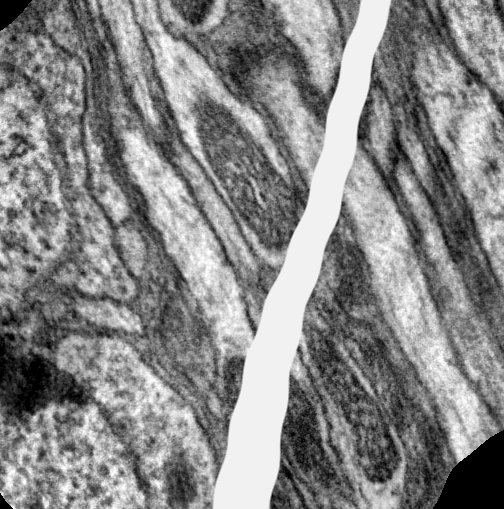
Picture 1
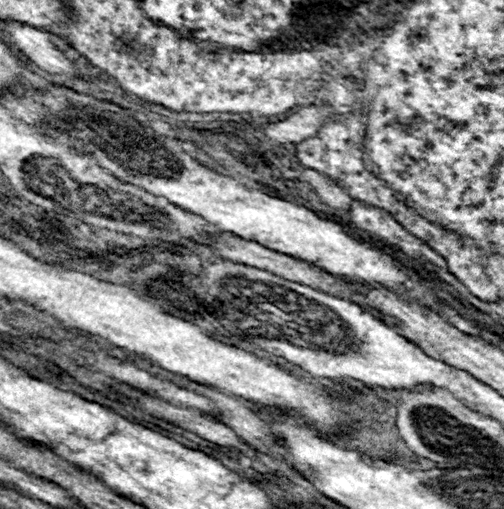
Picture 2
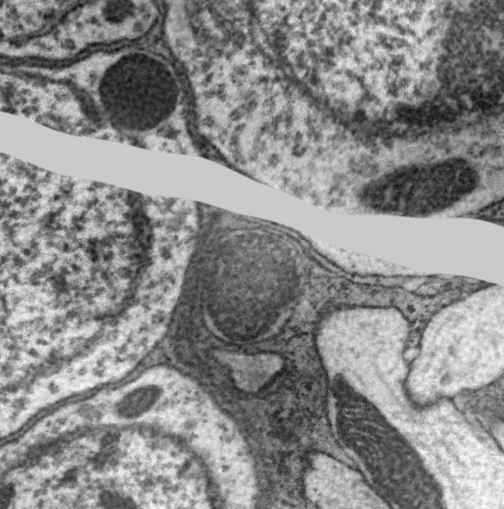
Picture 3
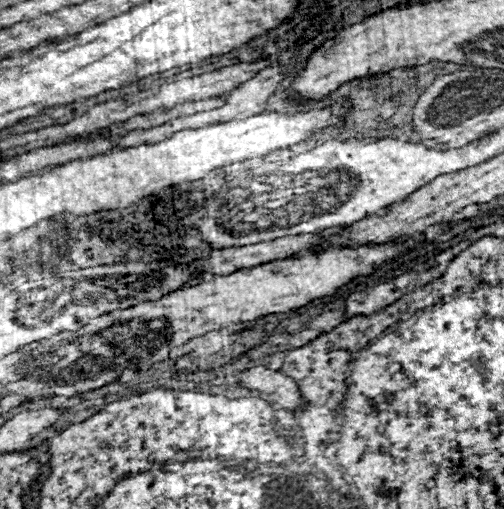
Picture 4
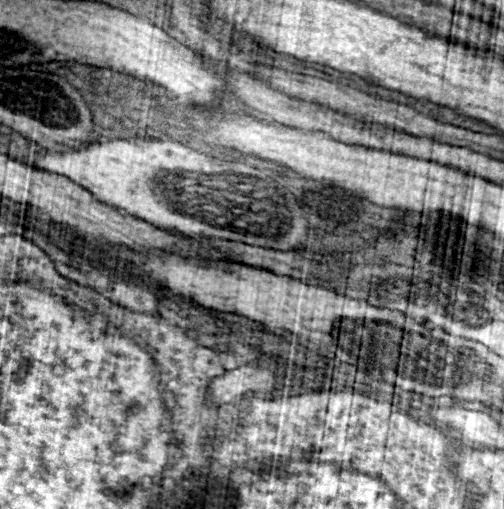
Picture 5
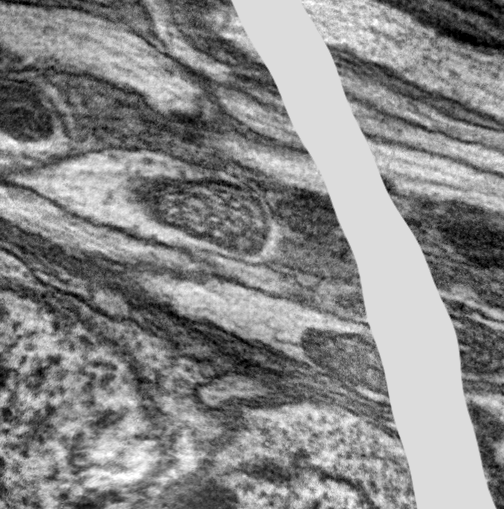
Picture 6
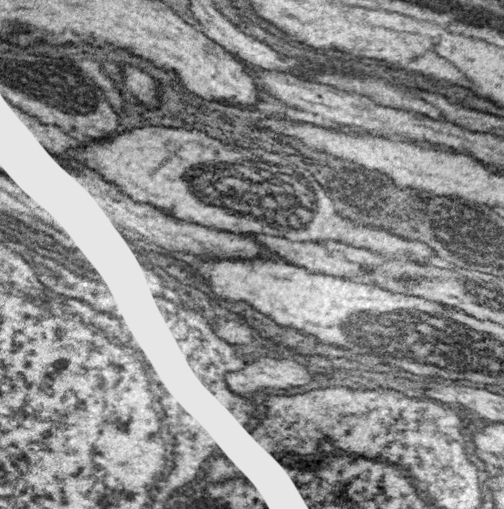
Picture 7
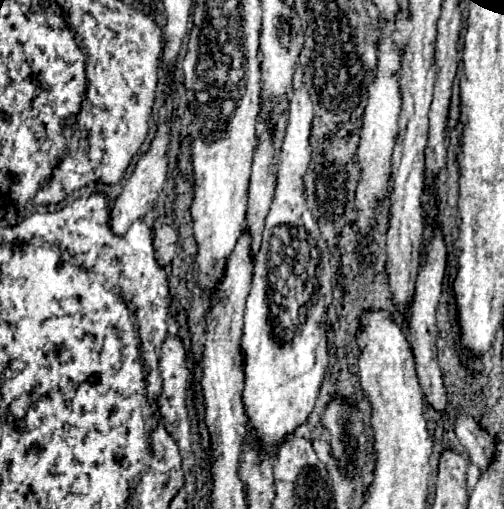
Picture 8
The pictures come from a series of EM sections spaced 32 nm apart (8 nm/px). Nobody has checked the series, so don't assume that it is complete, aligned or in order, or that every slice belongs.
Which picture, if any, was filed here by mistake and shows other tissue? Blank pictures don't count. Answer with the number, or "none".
3

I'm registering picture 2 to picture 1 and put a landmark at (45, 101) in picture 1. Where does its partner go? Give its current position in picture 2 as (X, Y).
(485, 247)

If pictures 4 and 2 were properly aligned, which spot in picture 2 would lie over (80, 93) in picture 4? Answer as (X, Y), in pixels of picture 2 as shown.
(63, 394)

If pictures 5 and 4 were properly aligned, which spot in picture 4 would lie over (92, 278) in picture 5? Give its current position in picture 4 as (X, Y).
(411, 278)

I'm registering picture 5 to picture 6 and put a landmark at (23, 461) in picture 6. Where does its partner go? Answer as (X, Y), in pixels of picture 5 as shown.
(65, 444)

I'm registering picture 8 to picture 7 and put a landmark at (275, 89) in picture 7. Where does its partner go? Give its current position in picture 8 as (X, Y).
(396, 306)

